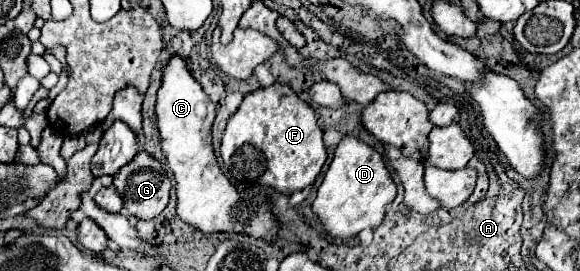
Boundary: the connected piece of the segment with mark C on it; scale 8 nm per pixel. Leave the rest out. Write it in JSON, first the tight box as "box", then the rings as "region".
{"box":[155,55,241,235],"region":[[[177,55],[165,67],[163,85],[157,93],[155,113],[157,113],[157,127],[161,133],[161,149],[177,181],[175,191],[177,191],[179,219],[193,225],[205,235],[235,233],[237,203],[241,203],[241,193],[223,175],[213,153],[213,141],[209,133],[215,119],[215,103],[209,101],[203,87],[187,71],[185,61]]]}

